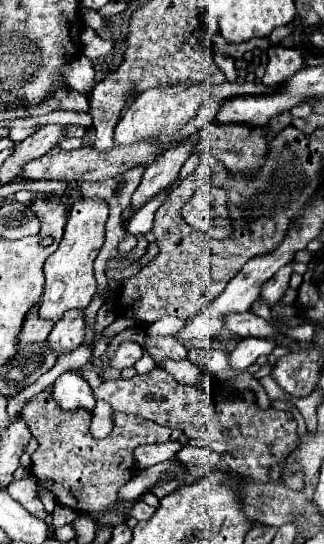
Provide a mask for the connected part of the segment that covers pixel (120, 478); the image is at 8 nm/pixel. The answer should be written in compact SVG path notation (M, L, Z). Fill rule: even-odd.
M47 390L29 400L29 404L21 412L21 418L29 422L31 434L39 442L39 448L31 456L33 458L31 472L39 480L45 478L55 480L53 492L59 504L79 512L107 510L111 504L117 502L117 490L137 472L137 468L133 466L133 450L137 446L179 440L183 436L175 428L165 428L139 416L113 412L115 420L113 432L103 440L95 440L89 434L91 412L87 410L63 412L51 398L51 392Z

